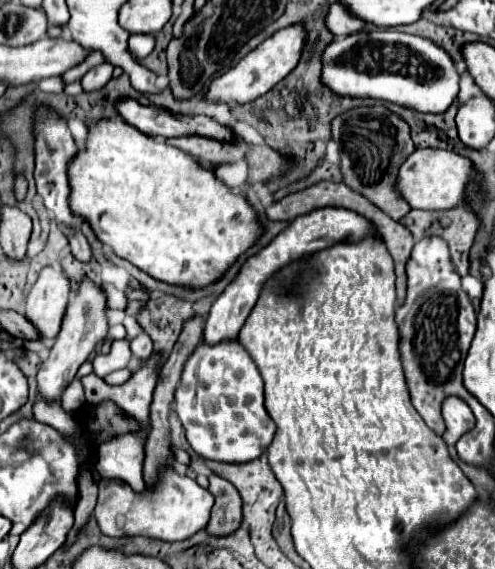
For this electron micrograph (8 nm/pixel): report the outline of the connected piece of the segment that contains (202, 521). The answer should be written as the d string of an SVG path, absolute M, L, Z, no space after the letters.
M169 463L161 469L161 481L155 489L145 491L143 495L131 491L125 483L119 481L99 481L99 501L95 507L95 519L99 529L109 537L125 537L125 535L145 535L163 541L185 541L193 537L197 531L205 529L209 523L209 513L213 507L213 495L199 487L197 481L179 475Z

